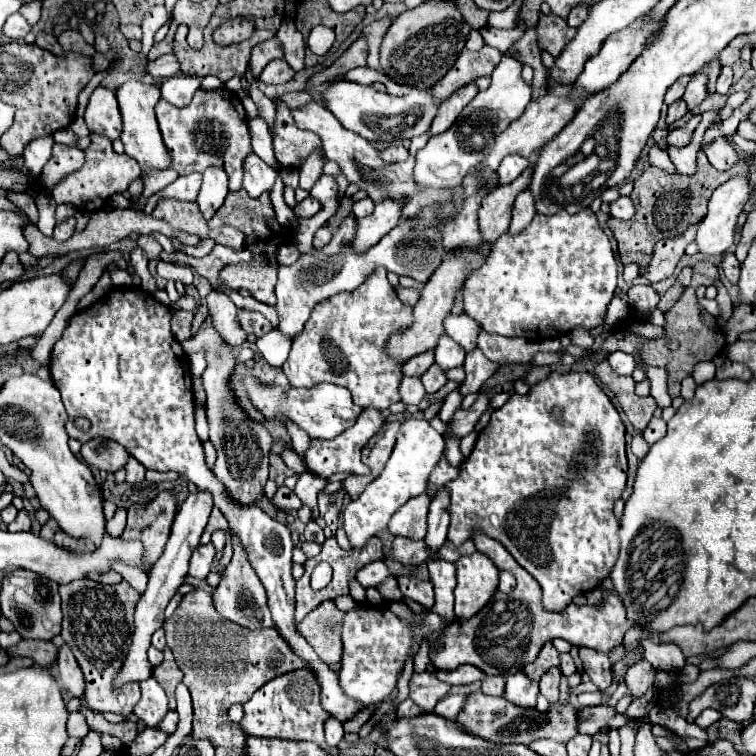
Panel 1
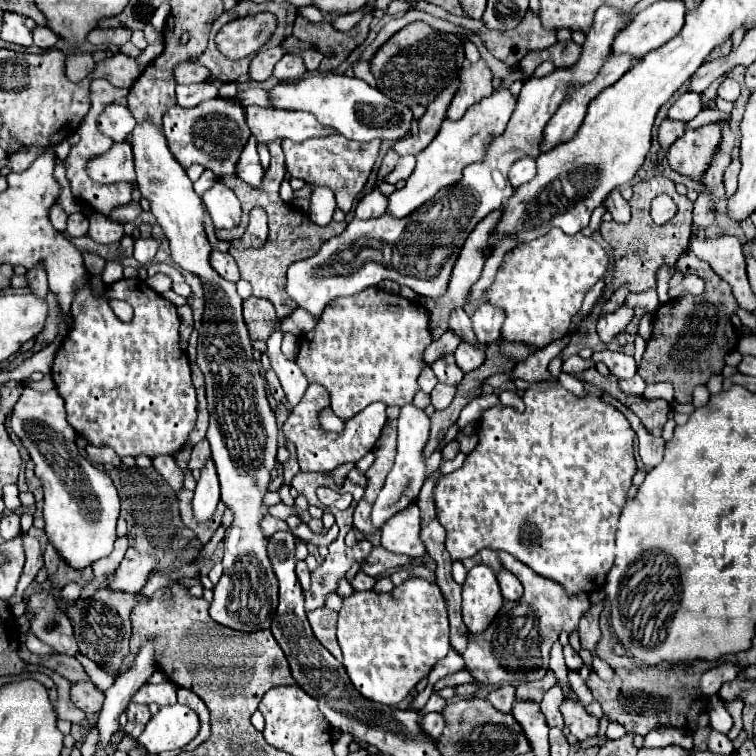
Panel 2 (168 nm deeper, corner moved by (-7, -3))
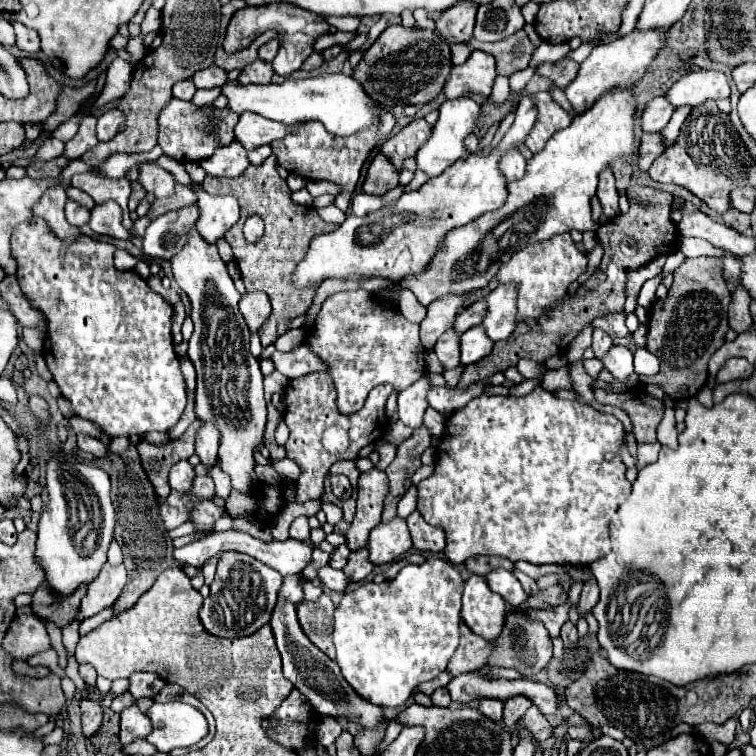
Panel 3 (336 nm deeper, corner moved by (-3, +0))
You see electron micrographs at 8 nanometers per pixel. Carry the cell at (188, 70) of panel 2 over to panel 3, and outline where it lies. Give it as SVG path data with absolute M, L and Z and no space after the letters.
M210 66L206 70L200 70L192 78L192 82L196 84L196 88L208 88L208 90L210 88L220 88L222 84L226 84L226 80L228 80L226 70L218 68L218 66Z

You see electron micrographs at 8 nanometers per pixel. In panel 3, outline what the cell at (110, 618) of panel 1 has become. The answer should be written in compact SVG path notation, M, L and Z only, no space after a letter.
M138 706L126 708L120 720L120 742L126 746L136 738L146 738L150 734L150 718L138 710Z

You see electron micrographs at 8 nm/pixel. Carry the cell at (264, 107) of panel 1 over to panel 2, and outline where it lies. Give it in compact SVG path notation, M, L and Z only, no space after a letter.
M276 139L274 143L268 143L268 149L270 149L270 169L266 171L264 175L264 181L262 181L262 187L260 189L254 189L250 185L245 184L243 180L236 175L222 177L222 181L236 193L236 197L242 201L242 221L238 223L238 227L232 227L230 231L216 231L216 237L218 239L224 239L224 241L232 241L236 237L242 237L244 235L244 229L248 225L248 213L250 209L254 207L262 207L266 209L268 213L268 227L270 227L270 233L268 233L268 239L262 247L250 247L250 249L230 249L228 253L236 259L238 263L238 269L240 269L240 277L246 279L248 283L252 283L252 291L254 291L254 297L266 297L268 301L272 301L274 309L276 309L276 315L278 319L284 319L288 317L296 305L294 301L286 295L284 291L284 283L286 283L286 269L296 263L296 261L302 261L302 259L308 259L312 255L316 255L316 251L322 247L322 243L334 235L338 235L344 227L346 227L346 221L342 223L336 223L336 221L330 221L328 225L320 227L316 225L314 221L310 221L310 217L298 209L290 209L282 199L280 199L280 183L284 179L284 173L286 173L286 165L284 165L284 155L282 155L282 139Z

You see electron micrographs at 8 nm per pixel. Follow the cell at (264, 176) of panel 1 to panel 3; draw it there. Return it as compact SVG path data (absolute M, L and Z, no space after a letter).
M232 142L228 146L218 148L218 152L214 152L214 156L202 160L200 166L210 176L218 176L218 178L228 176L228 178L234 178L234 176L240 176L250 166L250 162L248 162L248 150L242 148L242 144Z

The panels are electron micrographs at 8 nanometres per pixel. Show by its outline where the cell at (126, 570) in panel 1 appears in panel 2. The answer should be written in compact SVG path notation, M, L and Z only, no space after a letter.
M24 387L10 417L10 429L28 449L36 463L34 473L44 489L44 521L46 535L60 555L74 569L84 569L94 561L108 557L116 539L116 521L120 499L112 479L86 461L76 447L76 433L66 421L64 399L56 389L46 393Z

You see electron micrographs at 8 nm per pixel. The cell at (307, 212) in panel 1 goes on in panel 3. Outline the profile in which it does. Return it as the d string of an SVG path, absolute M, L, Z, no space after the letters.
M334 204L326 208L317 210L319 216L328 223L342 224L346 219L346 214L338 209Z

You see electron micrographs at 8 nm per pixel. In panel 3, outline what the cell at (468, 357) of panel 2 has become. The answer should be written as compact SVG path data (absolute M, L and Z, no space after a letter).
M474 326L462 334L460 348L462 348L462 364L472 364L478 362L480 358L490 354L492 340L486 336L486 330L480 326Z

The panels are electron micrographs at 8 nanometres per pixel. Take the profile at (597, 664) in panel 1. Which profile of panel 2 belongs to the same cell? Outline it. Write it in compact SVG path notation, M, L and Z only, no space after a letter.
M602 603L598 605L592 605L588 609L588 613L582 617L582 623L580 623L580 643L582 643L582 649L588 649L592 655L596 655L596 647L600 643L600 627L598 627L598 615L602 611Z

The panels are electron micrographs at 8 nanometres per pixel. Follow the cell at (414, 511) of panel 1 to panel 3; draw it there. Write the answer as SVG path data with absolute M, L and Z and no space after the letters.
M394 518L386 524L382 522L370 532L368 552L370 552L370 562L374 566L394 562L410 548L412 548L410 532L408 532L406 520L402 518Z

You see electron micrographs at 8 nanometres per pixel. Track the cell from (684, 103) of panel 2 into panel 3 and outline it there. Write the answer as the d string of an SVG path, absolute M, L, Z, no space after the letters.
M664 96L648 100L644 112L642 112L642 132L662 132L662 128L668 124L674 108L668 104Z

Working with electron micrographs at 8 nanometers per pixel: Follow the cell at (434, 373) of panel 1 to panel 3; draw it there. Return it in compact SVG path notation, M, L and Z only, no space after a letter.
M448 328L434 346L436 356L442 360L444 368L456 368L460 364L460 336L454 332L454 328Z

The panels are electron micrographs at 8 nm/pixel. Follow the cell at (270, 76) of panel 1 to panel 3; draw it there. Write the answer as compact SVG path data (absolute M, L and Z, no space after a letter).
M266 4L264 6L246 6L238 12L234 12L230 24L226 30L226 40L224 40L224 50L226 52L238 52L242 48L246 48L246 44L250 44L254 38L258 38L260 34L267 30L276 30L280 40L283 40L283 47L278 50L272 68L278 76L290 76L292 72L296 72L302 62L312 54L312 46L316 42L318 36L326 34L330 30L328 22L322 16L316 16L308 10L302 10L298 6L292 4Z

